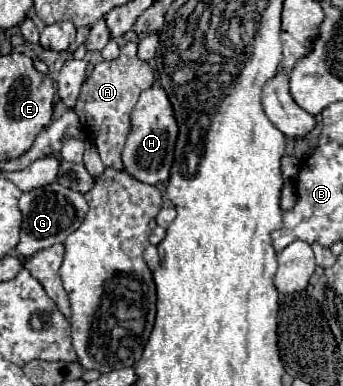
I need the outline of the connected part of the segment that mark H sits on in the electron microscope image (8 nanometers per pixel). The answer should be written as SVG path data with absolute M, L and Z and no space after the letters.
M150 87L142 91L132 111L132 129L122 151L124 169L136 179L150 185L166 181L170 177L170 169L174 161L176 139L178 139L178 123L176 123L174 109L166 91L162 87Z

